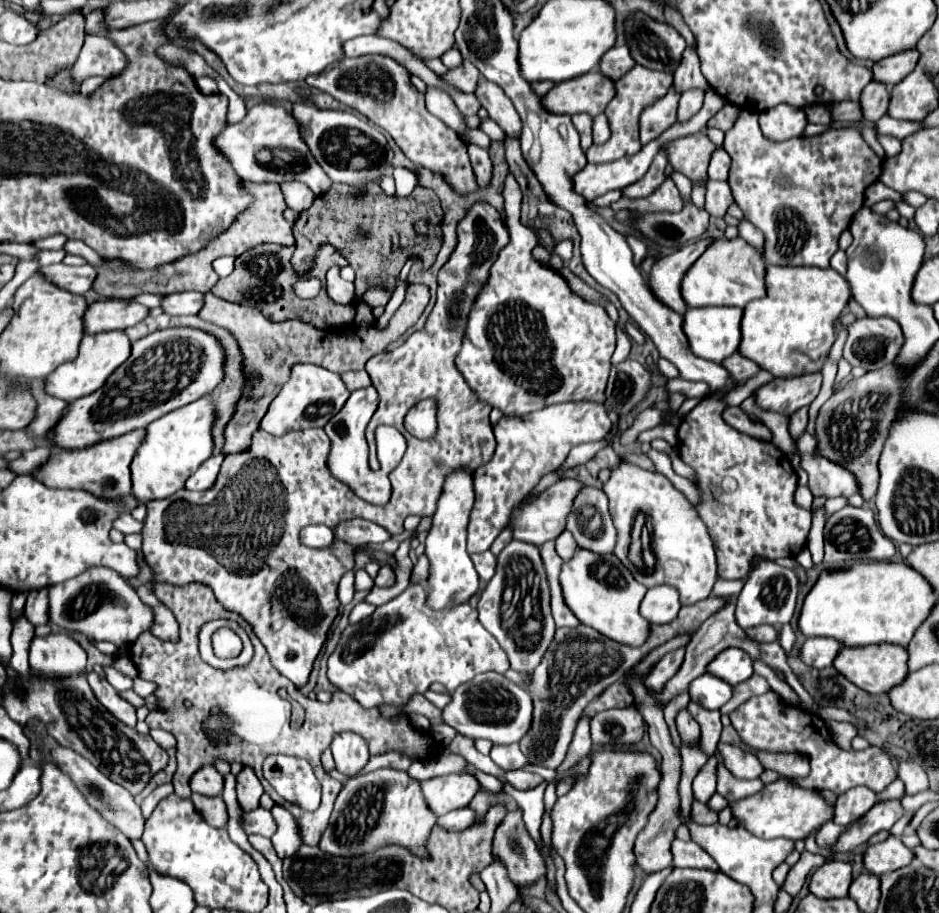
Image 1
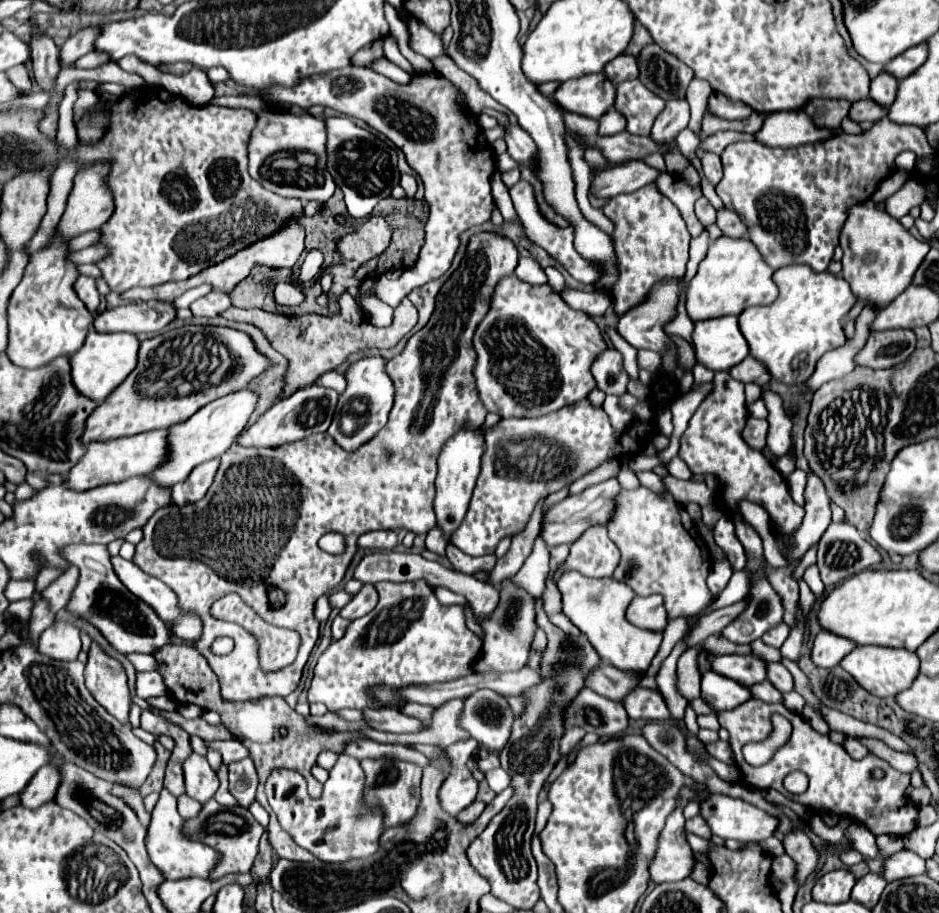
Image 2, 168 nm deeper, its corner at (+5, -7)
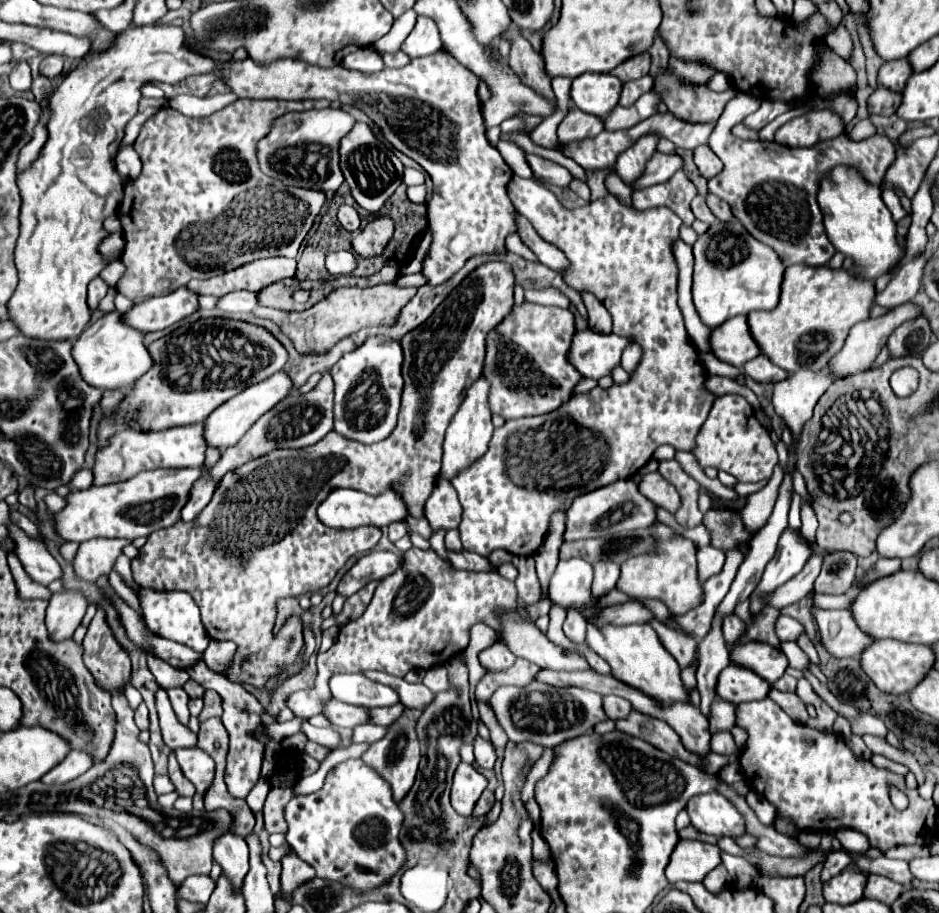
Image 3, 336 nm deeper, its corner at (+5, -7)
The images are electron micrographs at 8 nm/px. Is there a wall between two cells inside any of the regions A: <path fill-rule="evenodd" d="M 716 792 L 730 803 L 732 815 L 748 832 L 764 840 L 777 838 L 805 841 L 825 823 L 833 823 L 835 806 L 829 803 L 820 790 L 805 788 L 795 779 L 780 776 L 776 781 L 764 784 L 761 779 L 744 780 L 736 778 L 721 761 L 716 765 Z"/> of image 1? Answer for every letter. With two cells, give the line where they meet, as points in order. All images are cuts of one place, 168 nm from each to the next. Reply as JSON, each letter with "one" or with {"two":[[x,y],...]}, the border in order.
{"A":{"two":[[764,784],[758,791],[739,800],[729,802]]}}

